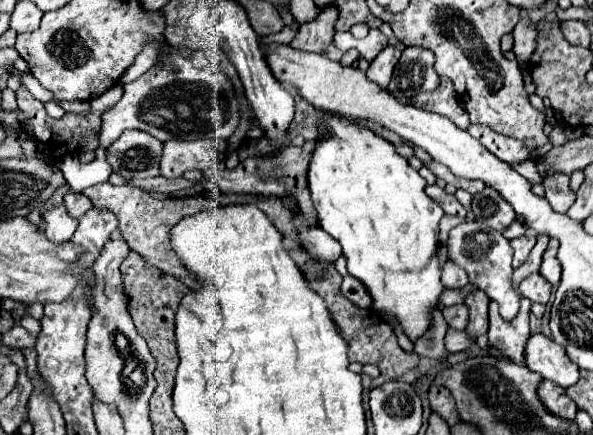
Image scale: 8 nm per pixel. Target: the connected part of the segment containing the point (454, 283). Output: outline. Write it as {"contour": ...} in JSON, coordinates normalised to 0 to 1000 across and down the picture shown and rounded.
{"contour":[[[754,595],[754,605],[747,609],[744,646],[750,651],[754,664],[777,664],[788,655],[788,628],[781,618],[774,618],[774,609],[767,609],[764,600]]]}

